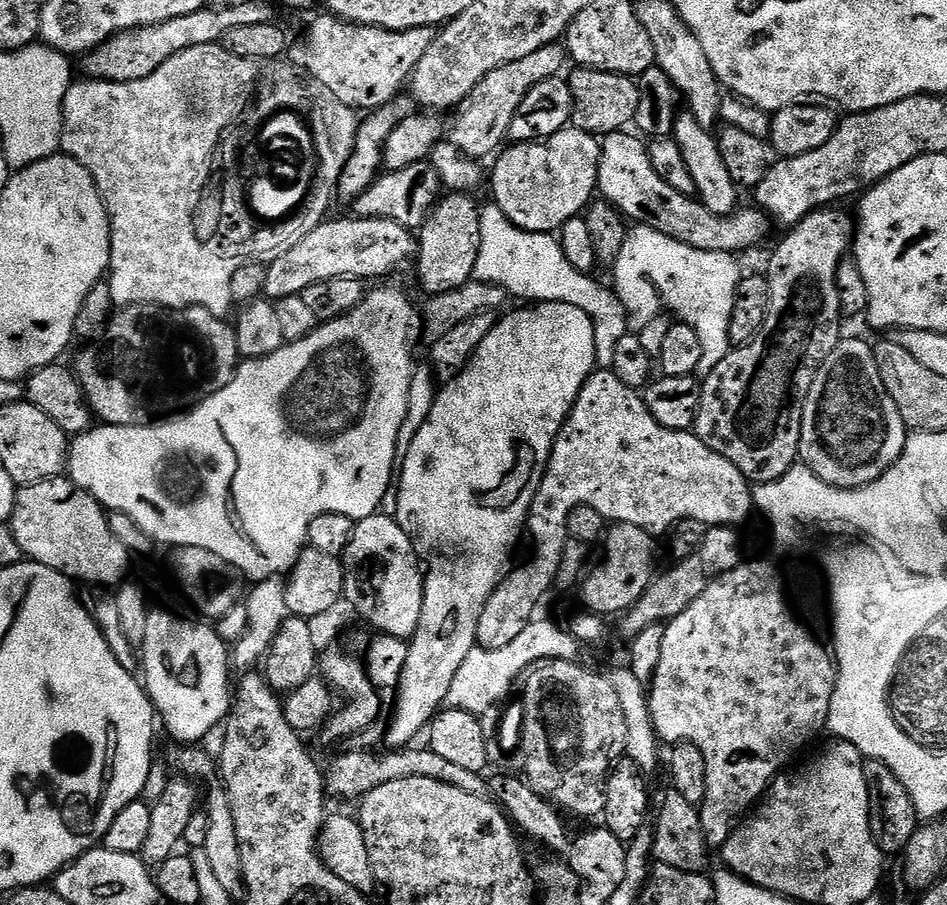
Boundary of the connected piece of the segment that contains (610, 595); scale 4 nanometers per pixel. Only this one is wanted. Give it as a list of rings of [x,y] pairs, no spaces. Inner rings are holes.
[[[613,523],[603,537],[603,544],[604,565],[594,569],[592,576],[585,575],[582,585],[584,584],[584,604],[588,607],[585,609],[589,613],[608,618],[611,612],[626,613],[651,587],[658,575],[658,569],[656,569],[658,540],[638,526]]]

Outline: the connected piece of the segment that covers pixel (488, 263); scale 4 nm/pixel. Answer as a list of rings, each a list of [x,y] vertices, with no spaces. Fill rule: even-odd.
[[[496,203],[483,205],[482,223],[484,242],[478,254],[475,279],[487,284],[502,285],[513,297],[521,296],[524,302],[562,302],[586,310],[596,325],[596,363],[601,369],[611,369],[618,342],[630,332],[628,312],[615,291],[609,285],[607,288],[599,284],[595,275],[576,267],[555,235],[527,232],[519,228],[506,214],[500,212]]]

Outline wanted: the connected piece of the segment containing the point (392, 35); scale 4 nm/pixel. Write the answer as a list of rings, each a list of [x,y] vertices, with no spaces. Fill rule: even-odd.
[[[323,14],[308,28],[308,41],[296,48],[295,63],[317,76],[329,88],[334,90],[338,102],[346,102],[346,106],[357,110],[375,110],[386,106],[405,91],[411,81],[412,72],[422,62],[422,54],[430,50],[434,35],[432,28],[411,28],[410,30],[390,30],[365,24],[351,24],[339,16]]]

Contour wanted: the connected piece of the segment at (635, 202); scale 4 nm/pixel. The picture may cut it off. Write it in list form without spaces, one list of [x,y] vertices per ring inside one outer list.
[[[631,131],[611,132],[603,137],[600,145],[600,169],[598,192],[609,204],[616,205],[629,221],[640,226],[656,228],[675,240],[684,240],[698,249],[712,248],[712,223],[714,217],[699,199],[682,194],[670,186],[654,170],[650,162],[648,144]]]

